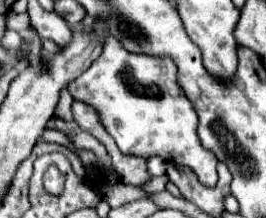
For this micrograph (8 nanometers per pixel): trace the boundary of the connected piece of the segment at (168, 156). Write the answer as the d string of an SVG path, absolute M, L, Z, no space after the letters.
M104 37L100 57L78 79L68 83L68 91L76 101L94 107L122 153L144 159L160 155L168 163L192 169L202 185L214 187L218 183L218 159L202 147L196 135L198 117L176 77L170 75L170 65L174 63L166 57L126 53L114 37Z

